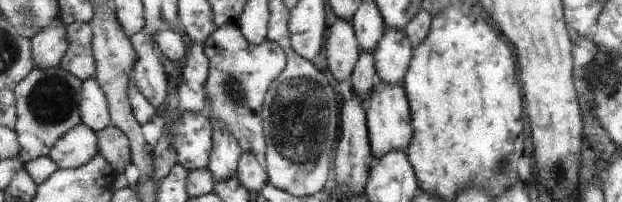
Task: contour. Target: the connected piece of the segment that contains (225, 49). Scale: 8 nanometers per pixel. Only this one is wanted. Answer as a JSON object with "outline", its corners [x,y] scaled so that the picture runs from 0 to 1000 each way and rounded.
{"outline":[[[379,124],[346,139],[326,218],[328,267],[336,297],[330,406],[330,480],[338,495],[341,574],[357,604],[367,653],[383,693],[389,752],[423,772],[428,743],[421,520],[431,426],[460,327],[457,252],[447,218],[424,198],[420,218],[402,218]]]}

